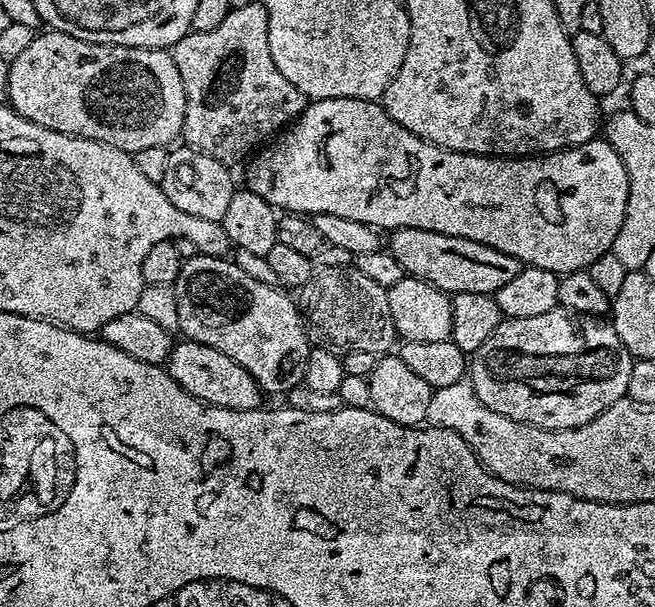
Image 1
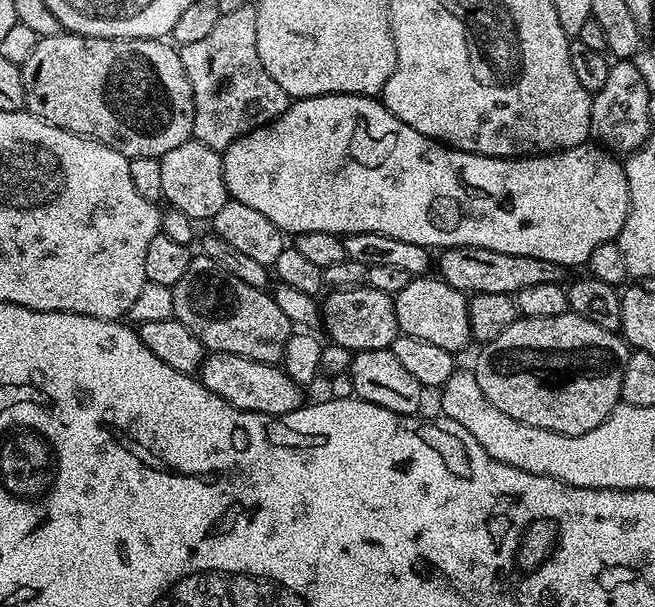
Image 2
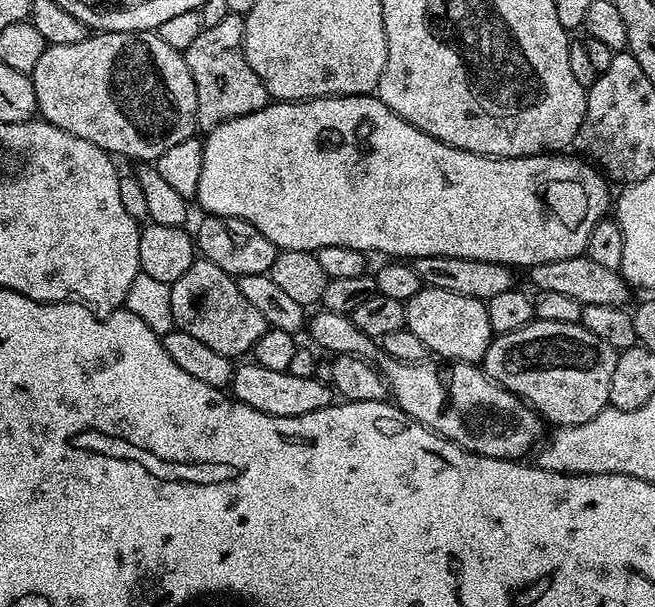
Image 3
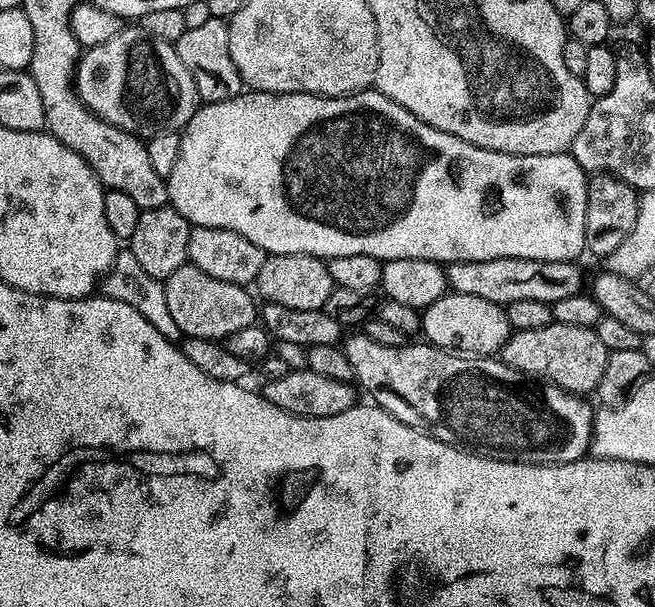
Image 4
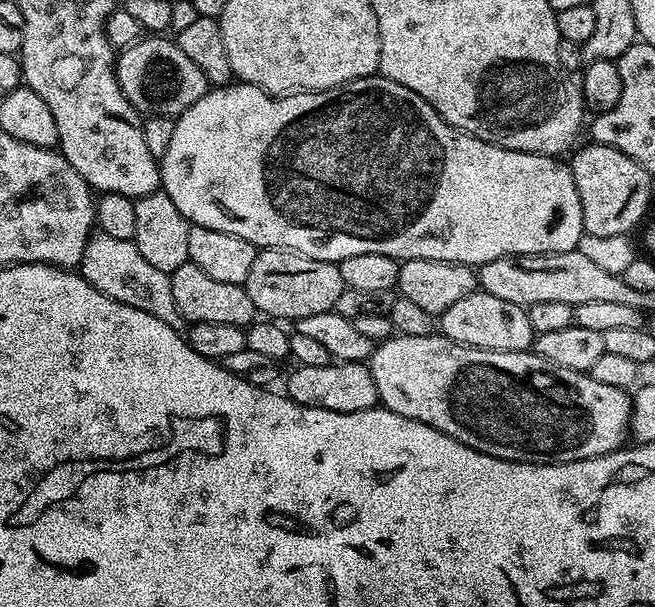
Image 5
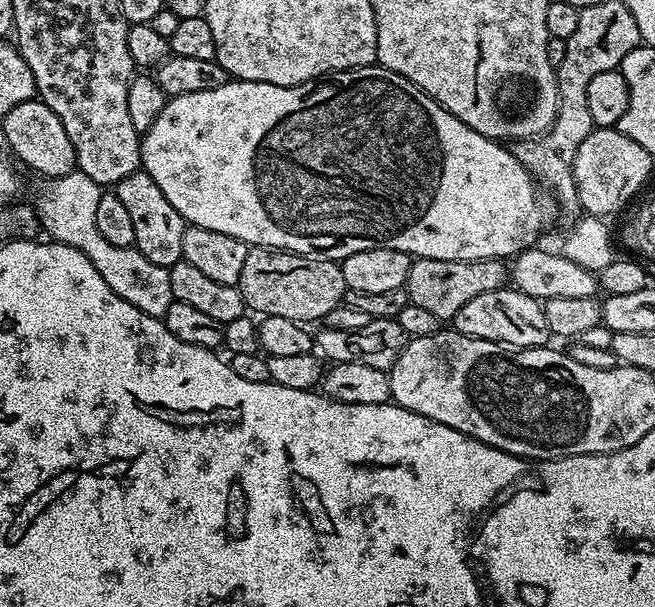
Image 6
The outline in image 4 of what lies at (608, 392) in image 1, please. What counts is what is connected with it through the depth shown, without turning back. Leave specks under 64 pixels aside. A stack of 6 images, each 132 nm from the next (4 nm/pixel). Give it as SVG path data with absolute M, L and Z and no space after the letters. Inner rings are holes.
M553 322L550 326L542 326L542 330L512 332L498 356L504 363L527 376L546 380L567 392L592 394L602 378L602 370L606 370L608 354L609 350L602 346L595 328Z

